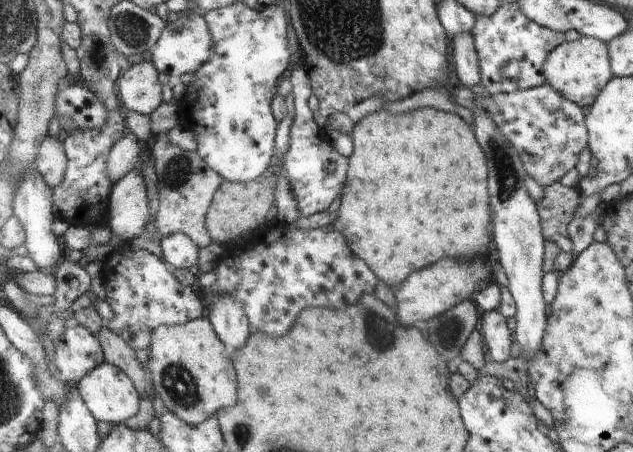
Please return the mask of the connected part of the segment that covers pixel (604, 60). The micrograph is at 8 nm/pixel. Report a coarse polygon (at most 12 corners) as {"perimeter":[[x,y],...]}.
{"perimeter":[[581,36],[555,47],[545,81],[588,107],[610,83],[610,49]]}

